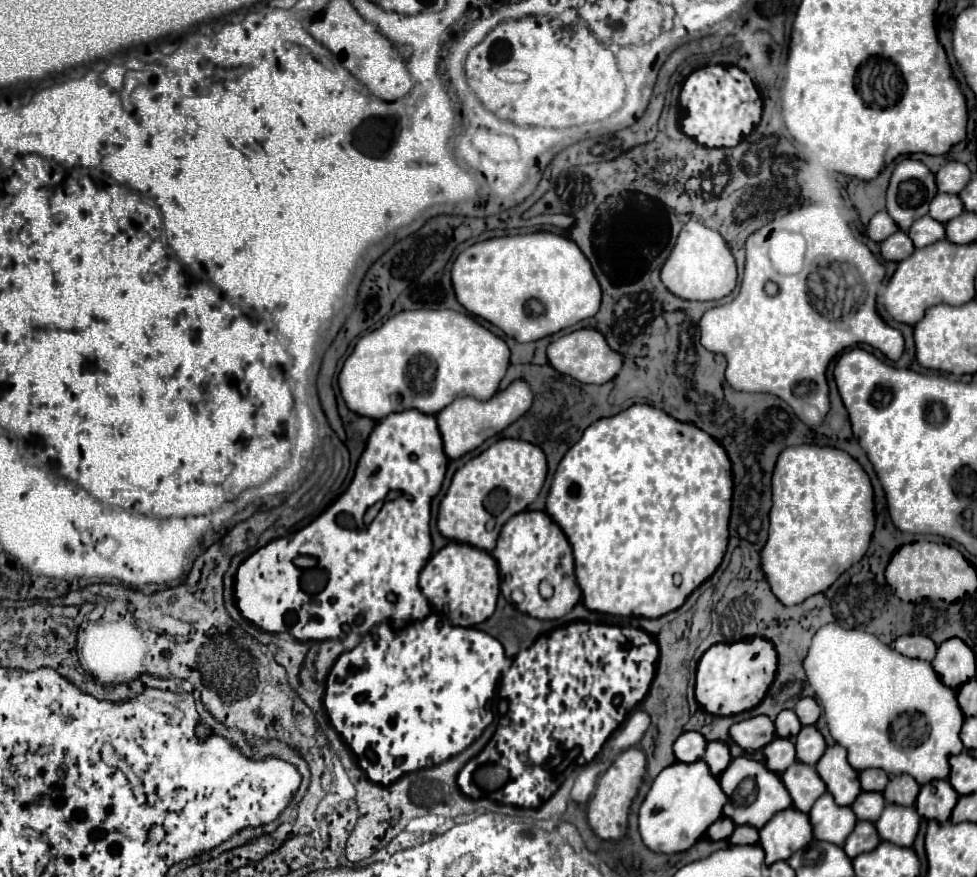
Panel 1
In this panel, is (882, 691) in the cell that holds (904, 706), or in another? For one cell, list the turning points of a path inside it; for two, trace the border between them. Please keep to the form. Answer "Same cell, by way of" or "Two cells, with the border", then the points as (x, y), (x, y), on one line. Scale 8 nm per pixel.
Same cell, by way of (893, 701)

